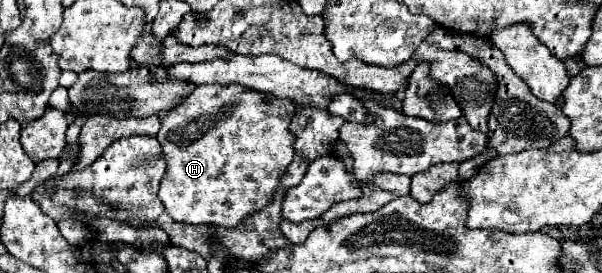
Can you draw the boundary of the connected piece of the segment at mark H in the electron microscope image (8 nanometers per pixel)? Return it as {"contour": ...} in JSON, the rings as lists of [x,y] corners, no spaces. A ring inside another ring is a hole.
{"contour":[[[199,85],[183,103],[173,107],[157,133],[167,161],[167,173],[161,181],[159,199],[165,211],[179,223],[237,227],[247,215],[265,207],[277,189],[281,175],[293,161],[293,133],[289,131],[295,105],[291,99],[275,99],[243,85]]]}

